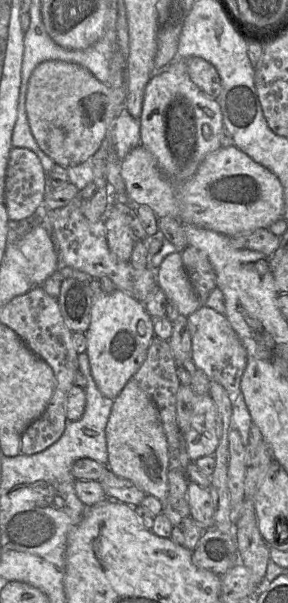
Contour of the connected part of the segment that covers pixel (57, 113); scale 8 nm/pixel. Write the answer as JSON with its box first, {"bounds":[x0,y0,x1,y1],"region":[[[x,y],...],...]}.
{"bounds":[25,60,126,169],"region":[[[48,60],[39,63],[32,71],[26,92],[25,110],[31,133],[39,148],[53,162],[66,169],[90,159],[101,146],[112,122],[125,107],[126,88],[113,88],[100,82],[86,68],[71,62]]]}

